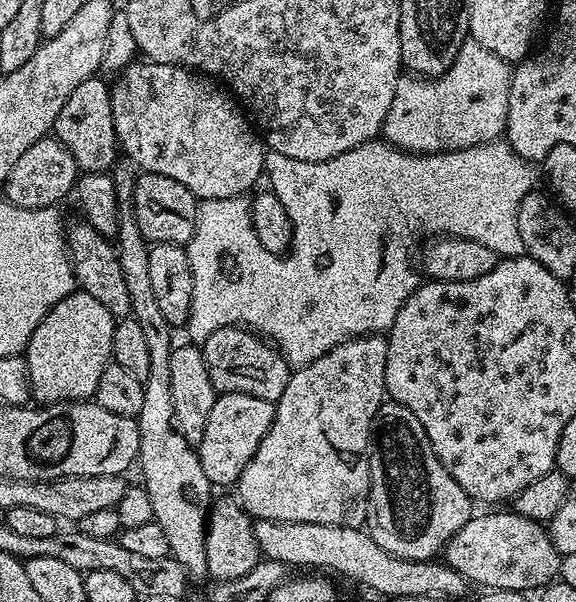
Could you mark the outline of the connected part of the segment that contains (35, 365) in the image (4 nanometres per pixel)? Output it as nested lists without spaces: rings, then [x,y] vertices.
[[[82,291],[69,294],[53,306],[33,331],[25,350],[32,398],[39,405],[94,398],[101,371],[112,364],[115,322],[105,303]]]

